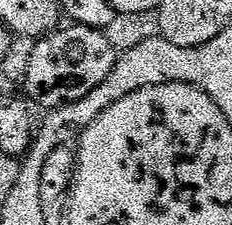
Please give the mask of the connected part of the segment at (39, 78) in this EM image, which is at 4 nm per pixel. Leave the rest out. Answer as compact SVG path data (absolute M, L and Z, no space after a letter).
M69 24L69 27L58 28L51 34L45 35L36 43L37 46L29 54L29 63L25 66L25 82L23 78L23 90L28 101L34 107L45 106L46 111L52 111L57 107L69 105L72 102L83 100L88 93L95 92L101 84L111 76L112 70L118 60L118 51L113 51L109 43L108 33L105 30L92 30L90 26Z

